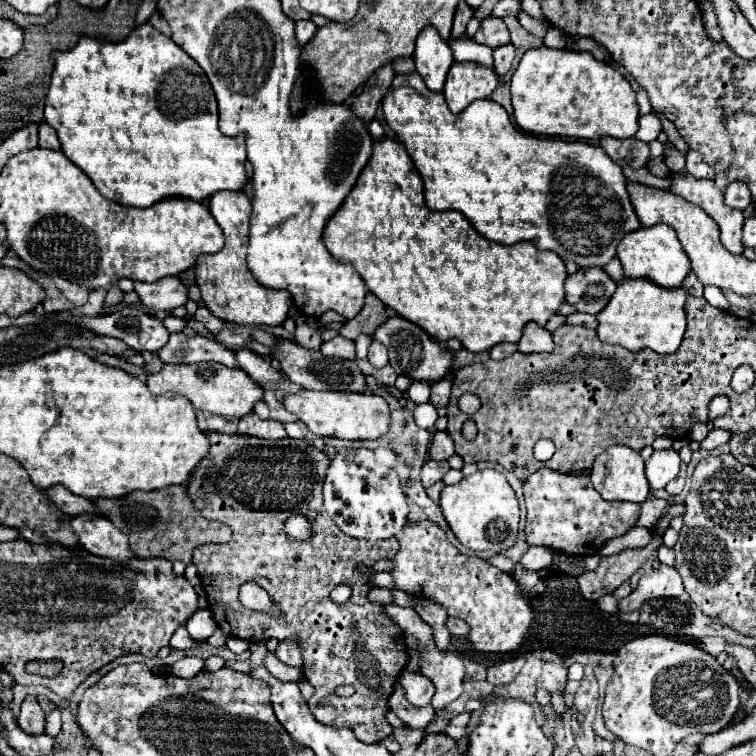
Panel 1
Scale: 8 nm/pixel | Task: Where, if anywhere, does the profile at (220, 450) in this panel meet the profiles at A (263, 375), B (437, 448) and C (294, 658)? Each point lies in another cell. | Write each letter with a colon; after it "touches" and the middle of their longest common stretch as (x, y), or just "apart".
A: apart
B: apart
C: touches (300, 646)

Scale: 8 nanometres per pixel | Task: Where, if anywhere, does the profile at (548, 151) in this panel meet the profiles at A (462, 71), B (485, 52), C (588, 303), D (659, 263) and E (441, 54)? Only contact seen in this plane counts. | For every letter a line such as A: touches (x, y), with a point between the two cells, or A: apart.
A: touches (462, 109)
B: apart
C: touches (589, 266)
D: touches (623, 237)
E: touches (425, 84)

